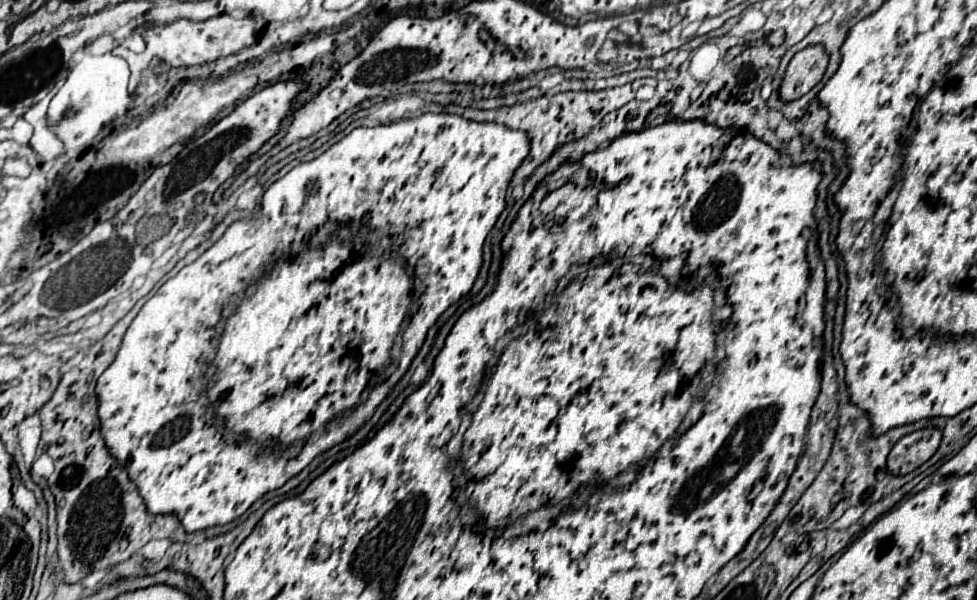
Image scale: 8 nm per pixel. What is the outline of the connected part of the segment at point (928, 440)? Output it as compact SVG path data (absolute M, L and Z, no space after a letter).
M918 430L914 434L904 436L894 444L894 448L888 454L888 472L894 476L904 476L908 472L914 472L918 466L922 466L926 460L932 458L932 454L940 446L940 430Z

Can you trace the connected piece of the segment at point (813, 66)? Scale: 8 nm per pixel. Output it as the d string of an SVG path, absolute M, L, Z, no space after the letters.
M808 46L802 52L798 52L782 78L780 84L780 100L792 102L800 96L804 96L816 82L822 78L824 70L828 66L828 54L824 54L822 46Z

